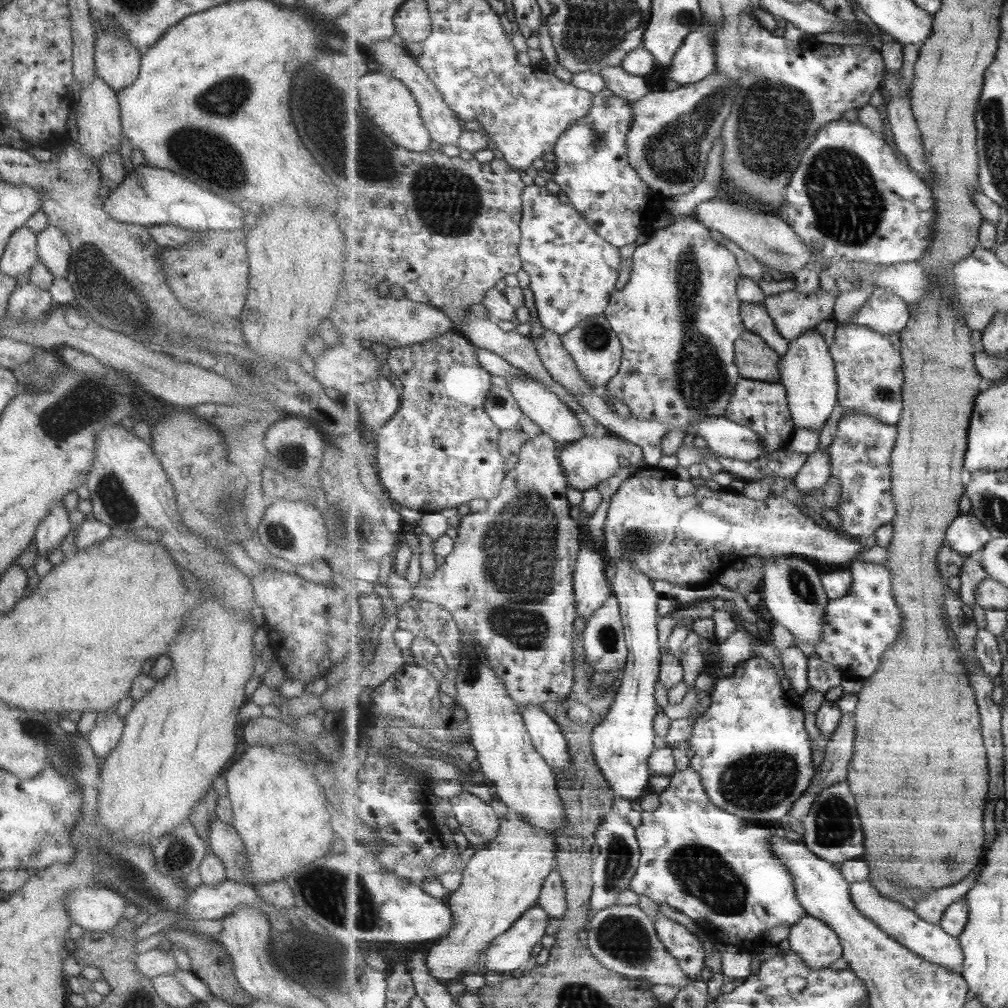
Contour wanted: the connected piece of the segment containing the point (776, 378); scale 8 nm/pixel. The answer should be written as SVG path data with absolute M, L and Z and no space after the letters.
M746 330L735 341L735 350L735 360L741 377L761 382L780 382L781 356L757 333Z

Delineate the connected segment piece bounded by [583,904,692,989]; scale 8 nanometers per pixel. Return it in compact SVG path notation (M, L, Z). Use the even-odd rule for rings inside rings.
M613 905L605 910L596 912L590 923L587 924L583 938L585 944L590 948L591 953L597 957L603 967L613 970L627 978L637 978L647 980L653 985L671 985L677 986L679 989L685 988L692 981L683 973L679 960L671 955L667 948L659 939L656 924L653 919L645 915L645 912L638 905Z

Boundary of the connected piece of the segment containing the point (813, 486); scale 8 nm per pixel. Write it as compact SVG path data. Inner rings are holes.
M826 448L813 452L807 458L805 467L795 478L795 484L803 494L813 494L817 488L826 486L831 476L831 453Z

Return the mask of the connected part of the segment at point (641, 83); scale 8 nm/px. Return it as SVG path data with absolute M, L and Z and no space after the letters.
M610 66L600 71L612 94L631 103L650 93L646 77L629 74L622 66Z

